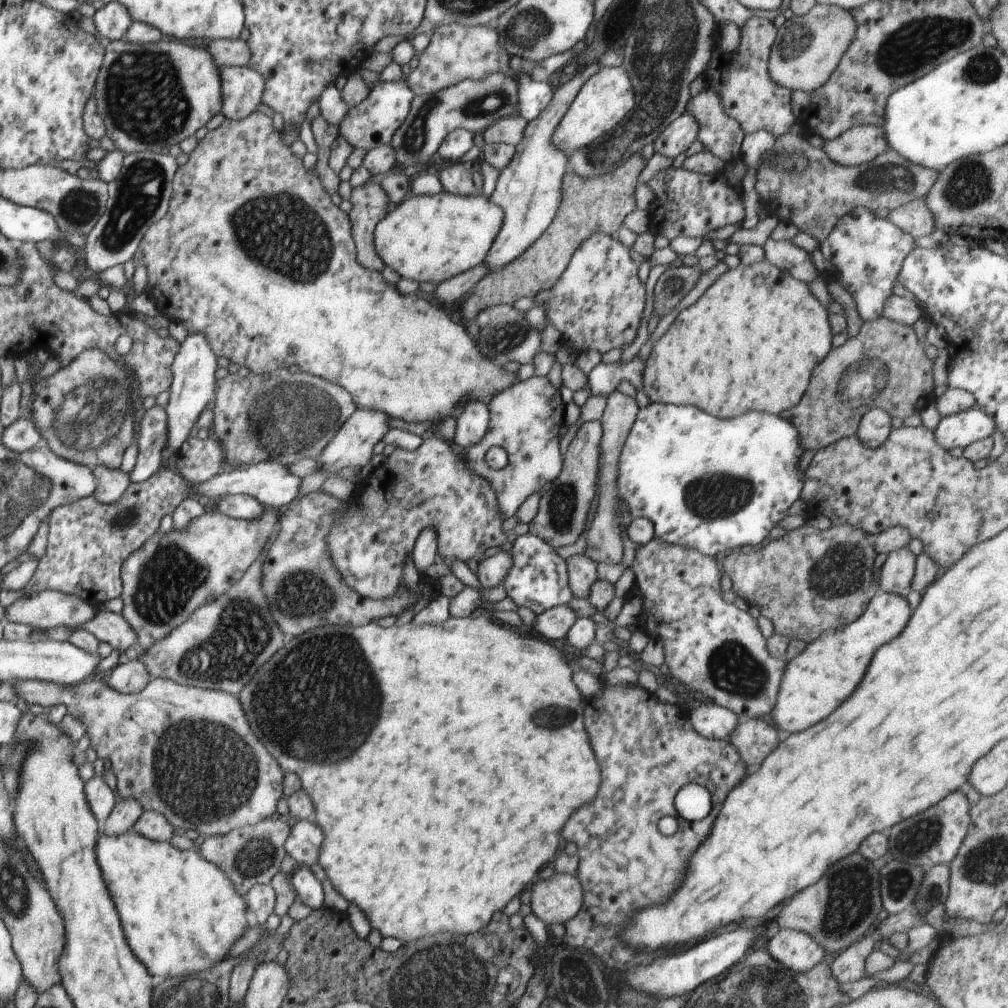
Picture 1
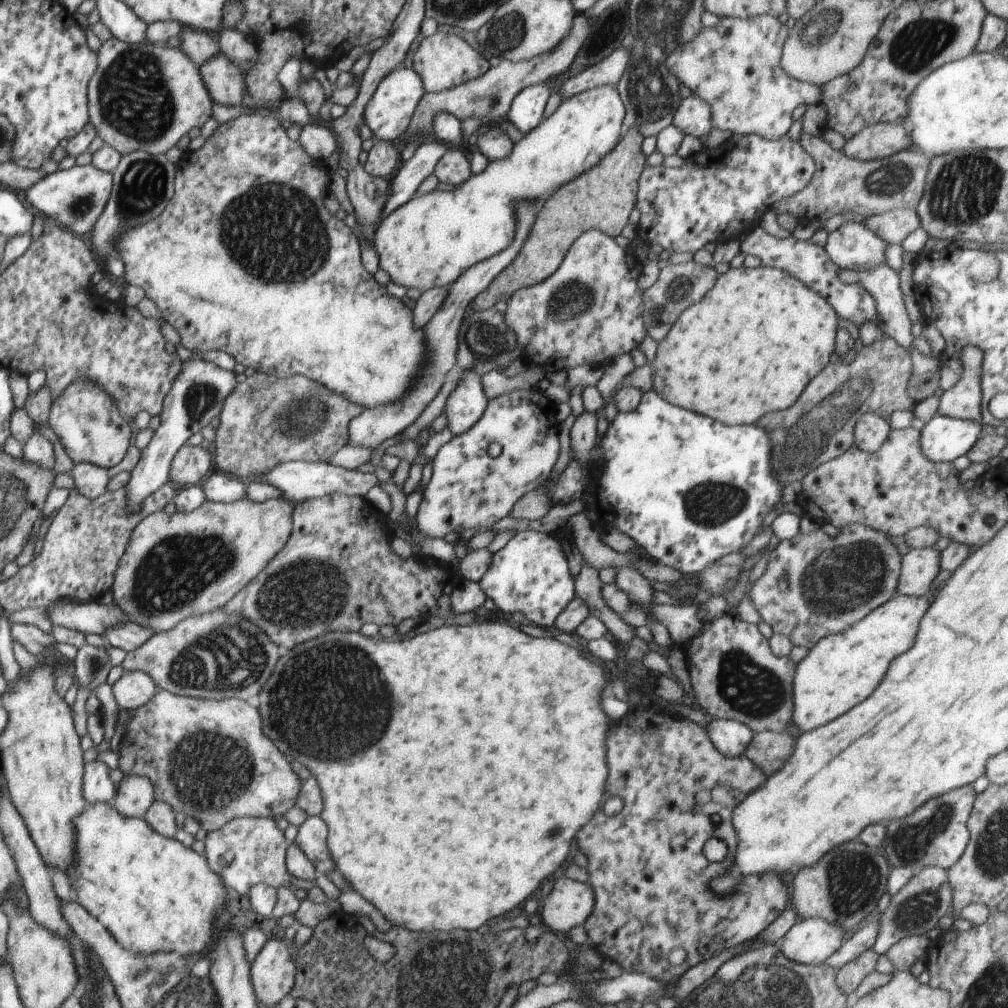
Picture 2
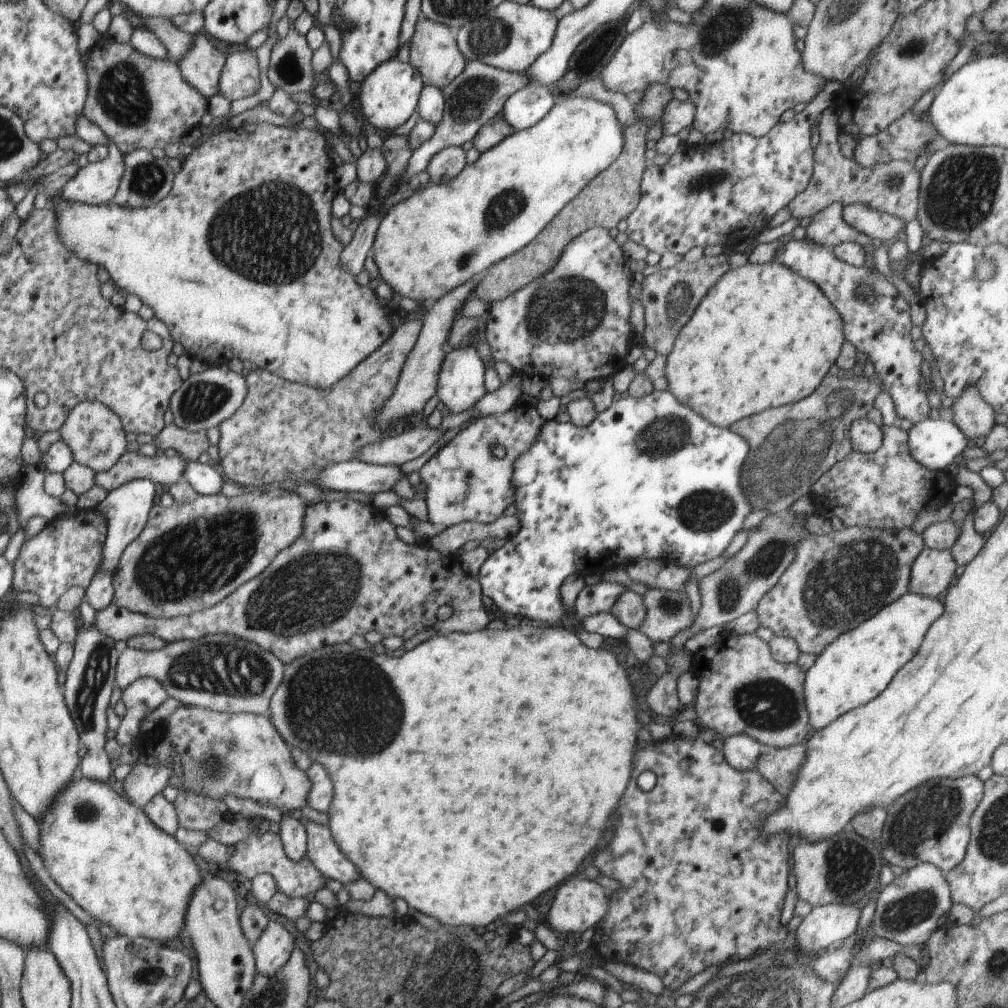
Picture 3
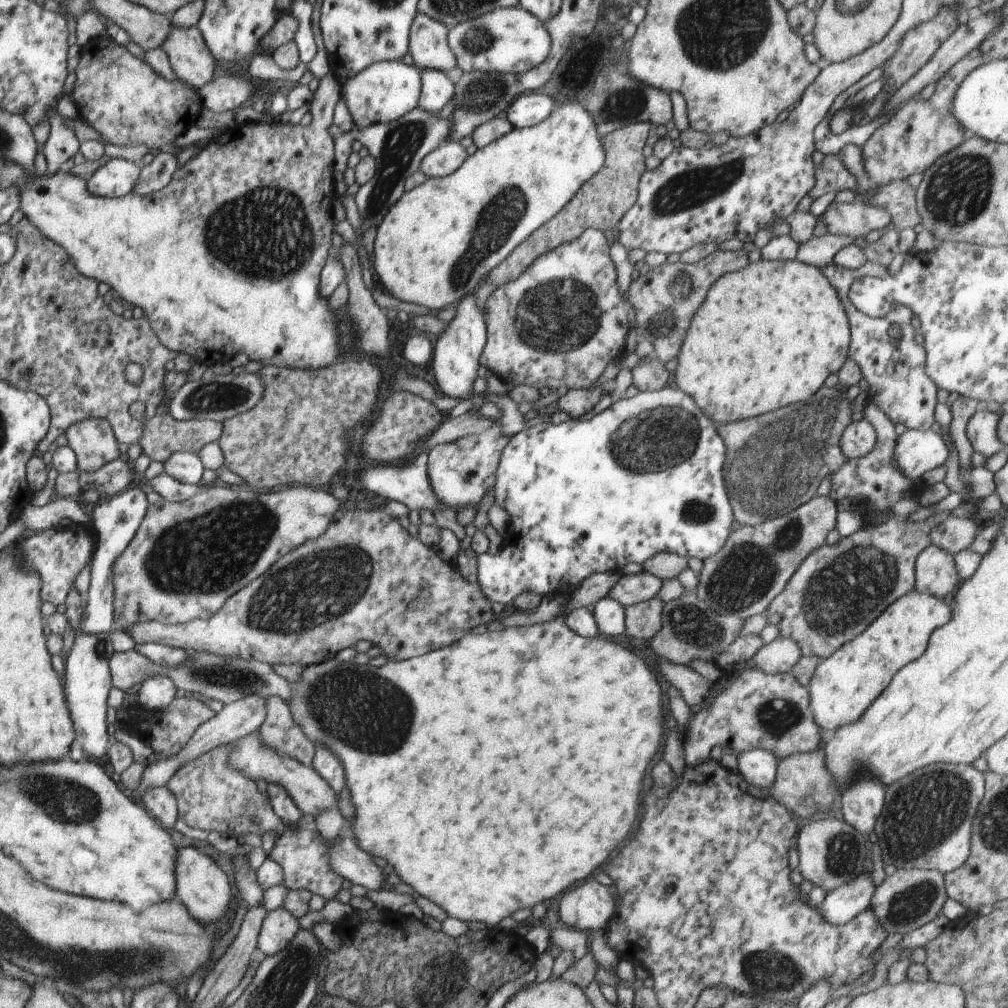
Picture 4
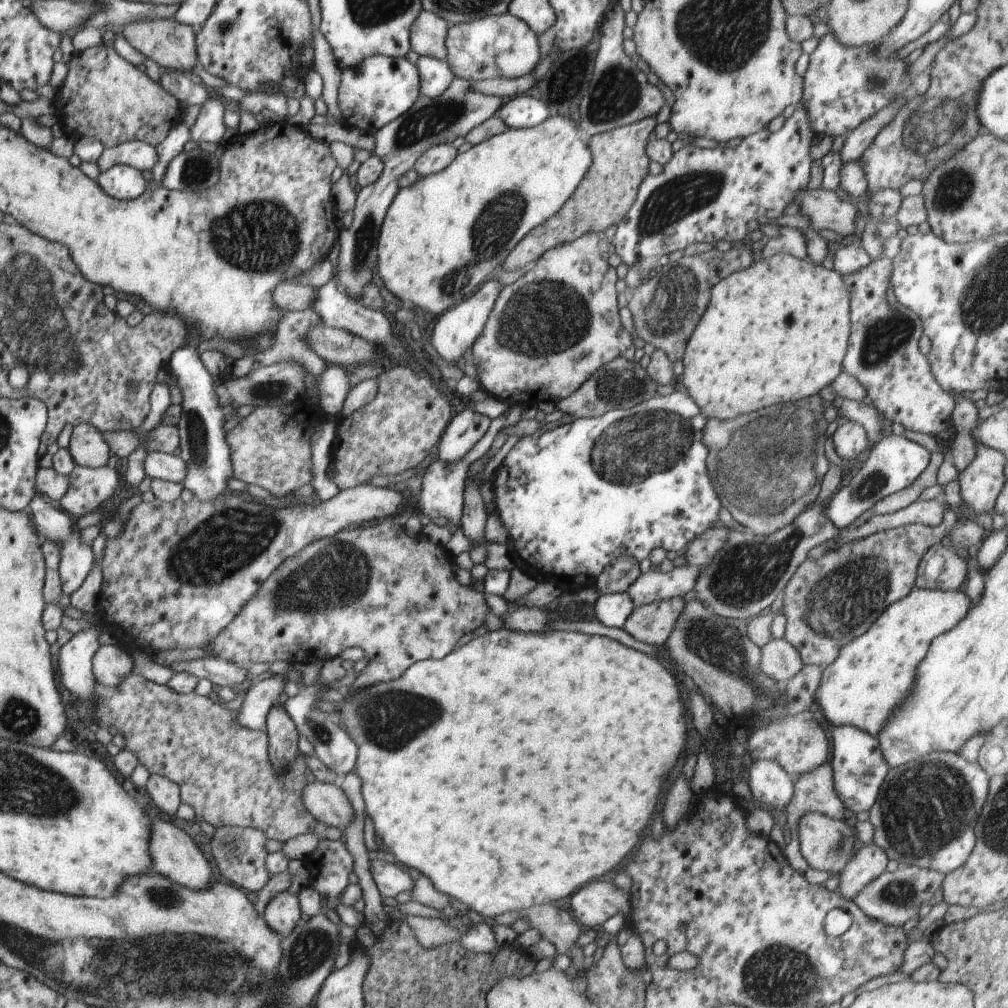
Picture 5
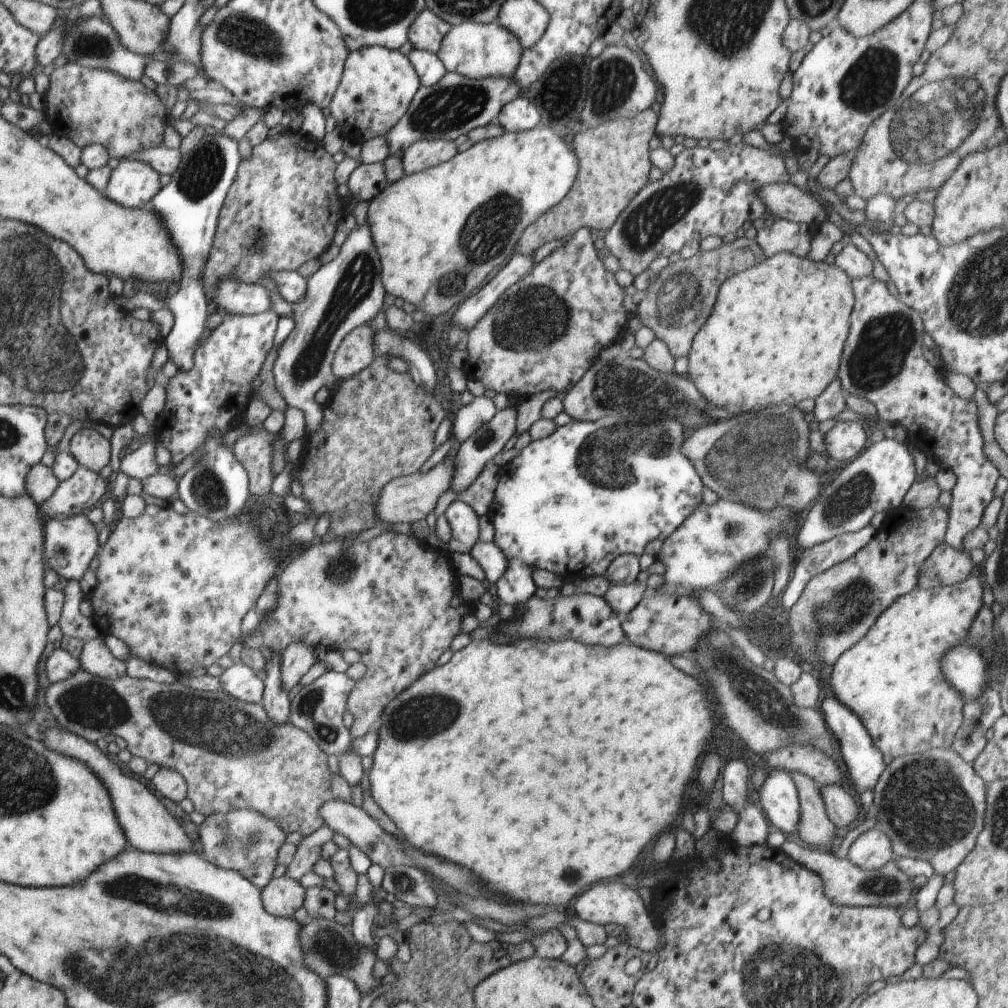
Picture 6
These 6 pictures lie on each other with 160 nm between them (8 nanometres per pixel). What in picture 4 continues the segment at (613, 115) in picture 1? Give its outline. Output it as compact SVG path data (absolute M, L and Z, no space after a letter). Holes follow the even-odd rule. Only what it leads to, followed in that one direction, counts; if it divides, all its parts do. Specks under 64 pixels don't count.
M570 102L555 108L548 118L531 127L513 129L494 142L477 149L474 154L467 155L466 160L451 175L445 177L427 177L427 179L408 192L392 205L384 220L379 224L374 241L374 270L378 273L383 290L412 304L422 304L430 308L433 313L450 306L456 306L466 295L475 293L485 282L489 272L496 268L523 240L539 229L545 222L556 216L574 198L580 187L596 174L605 161L602 136L599 134L596 123L588 114L584 104Z

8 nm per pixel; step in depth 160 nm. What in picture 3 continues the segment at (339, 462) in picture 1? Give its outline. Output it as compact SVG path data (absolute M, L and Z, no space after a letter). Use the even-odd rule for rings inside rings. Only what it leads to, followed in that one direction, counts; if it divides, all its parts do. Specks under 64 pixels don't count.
M473 280L466 281L459 287L452 289L448 294L445 294L441 299L429 304L422 320L422 322L424 322L422 332L420 332L420 336L418 336L418 342L416 342L414 350L408 354L408 360L406 360L406 364L404 364L404 368L402 368L398 386L396 386L391 397L377 413L376 422L381 428L381 431L388 429L388 424L392 421L400 420L400 418L410 416L410 414L422 412L426 402L437 394L440 367L446 354L443 349L443 344L447 341L448 333L454 319L456 316L459 316L462 306L464 306L466 302L464 300L466 300L466 297L474 288L476 288L476 285Z

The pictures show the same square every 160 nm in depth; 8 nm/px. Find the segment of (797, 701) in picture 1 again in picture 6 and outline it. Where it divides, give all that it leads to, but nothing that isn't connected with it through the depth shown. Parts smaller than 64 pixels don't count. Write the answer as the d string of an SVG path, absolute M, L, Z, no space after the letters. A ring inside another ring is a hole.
M969 576L960 584L952 586L941 586L934 588L921 589L917 587L912 592L897 598L884 612L876 619L876 622L870 627L870 630L861 638L854 646L851 646L847 651L844 651L838 660L831 668L829 676L829 687L833 690L837 701L846 705L848 709L858 715L858 718L863 722L866 730L869 732L874 746L882 753L888 754L893 759L900 756L912 756L923 752L928 752L932 749L950 749L955 741L956 733L961 727L963 721L963 706L965 701L963 696L952 690L952 686L948 686L948 680L944 678L944 672L940 668L941 656L944 652L950 650L952 646L956 646L956 642L966 642L968 630L976 618L976 614L983 606L982 594L984 594L984 583L976 576Z

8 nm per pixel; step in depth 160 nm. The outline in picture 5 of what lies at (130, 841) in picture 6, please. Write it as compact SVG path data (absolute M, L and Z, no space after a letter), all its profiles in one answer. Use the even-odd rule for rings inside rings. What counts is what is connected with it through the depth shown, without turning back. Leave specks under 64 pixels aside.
M159 817L151 818L150 823L149 855L153 863L153 870L168 877L172 882L184 885L189 889L207 889L214 880L214 876L218 877L219 875L216 869L210 867L198 845L192 841L188 833L174 823Z

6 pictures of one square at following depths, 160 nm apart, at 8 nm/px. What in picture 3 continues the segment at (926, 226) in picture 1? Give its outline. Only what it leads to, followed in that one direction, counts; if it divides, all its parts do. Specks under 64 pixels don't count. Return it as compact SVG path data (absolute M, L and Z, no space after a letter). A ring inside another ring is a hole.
M858 203L843 207L842 222L865 234L867 242L872 244L898 239L898 232L906 226L895 216Z

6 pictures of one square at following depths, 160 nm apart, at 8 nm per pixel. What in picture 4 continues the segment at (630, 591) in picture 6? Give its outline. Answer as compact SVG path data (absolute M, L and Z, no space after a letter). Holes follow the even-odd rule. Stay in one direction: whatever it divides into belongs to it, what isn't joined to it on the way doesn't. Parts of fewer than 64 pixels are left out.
M612 597L600 599L593 607L593 615L600 634L616 638L625 633L625 606Z

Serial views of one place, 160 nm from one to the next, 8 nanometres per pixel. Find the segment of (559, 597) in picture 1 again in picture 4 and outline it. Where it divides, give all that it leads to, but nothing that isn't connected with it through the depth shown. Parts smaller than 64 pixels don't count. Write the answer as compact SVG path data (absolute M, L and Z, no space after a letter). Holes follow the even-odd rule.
M673 382L660 390L640 391L632 398L614 400L608 408L600 411L590 420L580 422L577 419L570 419L560 424L553 424L552 421L549 421L534 424L528 428L524 427L502 449L496 469L493 486L495 503L508 513L510 530L514 531L514 541L502 552L498 552L494 558L490 558L490 554L487 552L478 555L478 585L484 596L492 603L500 602L500 604L512 606L514 598L524 591L532 591L542 596L555 593L556 590L560 590L564 586L574 586L574 584L582 582L586 576L591 574L622 570L630 562L643 564L645 560L661 552L679 554L687 559L700 558L700 560L704 560L711 557L724 546L728 535L732 532L730 528L732 521L735 520L723 474L726 454L727 448L723 443L723 438L716 430L716 425L701 412L692 397L682 392Z

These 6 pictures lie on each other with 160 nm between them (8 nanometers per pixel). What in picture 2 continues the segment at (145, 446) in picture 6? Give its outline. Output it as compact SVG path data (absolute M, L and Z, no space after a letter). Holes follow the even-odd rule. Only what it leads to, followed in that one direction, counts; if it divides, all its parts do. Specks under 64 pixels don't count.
M217 469L203 480L201 488L205 499L216 503L232 504L248 498L247 488L242 482L228 478L228 474L223 474Z

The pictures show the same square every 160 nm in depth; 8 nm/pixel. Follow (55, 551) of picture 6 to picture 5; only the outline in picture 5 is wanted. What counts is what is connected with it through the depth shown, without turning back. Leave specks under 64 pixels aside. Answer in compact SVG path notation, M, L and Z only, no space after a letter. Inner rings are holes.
M37 489L34 501L31 502L29 509L40 538L44 538L45 541L59 543L59 546L63 547L59 573L62 575L63 590L70 596L82 586L82 583L86 580L88 573L95 564L93 548L81 539L81 529L74 527L76 526L76 521L68 516L66 510L62 510L62 508L52 503Z

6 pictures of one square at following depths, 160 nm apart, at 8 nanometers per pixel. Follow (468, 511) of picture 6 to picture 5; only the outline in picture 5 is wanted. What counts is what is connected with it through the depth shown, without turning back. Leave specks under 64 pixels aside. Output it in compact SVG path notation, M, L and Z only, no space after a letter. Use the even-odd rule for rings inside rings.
M505 403L507 403L508 407L504 414L491 420L486 434L476 443L476 446L474 446L470 452L467 452L462 458L459 458L453 463L446 464L444 461L434 462L429 466L423 478L421 495L418 499L422 515L427 515L430 518L444 516L449 522L448 526L450 530L452 530L452 534L454 534L456 530L460 530L461 532L461 518L463 517L464 504L463 494L465 491L465 480L467 478L468 469L475 460L487 454L487 450L491 447L494 437L503 428L504 424L506 424L506 417L510 412L511 403Z

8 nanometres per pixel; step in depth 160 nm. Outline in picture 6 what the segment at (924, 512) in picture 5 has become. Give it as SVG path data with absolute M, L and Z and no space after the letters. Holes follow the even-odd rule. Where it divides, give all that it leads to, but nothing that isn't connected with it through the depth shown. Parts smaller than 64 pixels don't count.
M865 526L855 533L846 533L829 541L817 544L795 557L793 575L782 594L784 608L796 604L804 587L814 576L848 560L861 548L864 548L876 534L872 526Z

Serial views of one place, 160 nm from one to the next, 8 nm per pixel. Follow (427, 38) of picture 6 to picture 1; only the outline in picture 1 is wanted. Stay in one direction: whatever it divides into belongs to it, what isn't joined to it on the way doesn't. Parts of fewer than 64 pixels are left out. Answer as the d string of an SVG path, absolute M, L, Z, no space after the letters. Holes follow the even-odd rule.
M452 23L438 27L430 36L430 43L420 57L413 60L412 72L406 78L415 95L438 94L448 86L464 79L480 80L496 71L508 73L509 58L499 45L496 29L490 26L464 26Z

